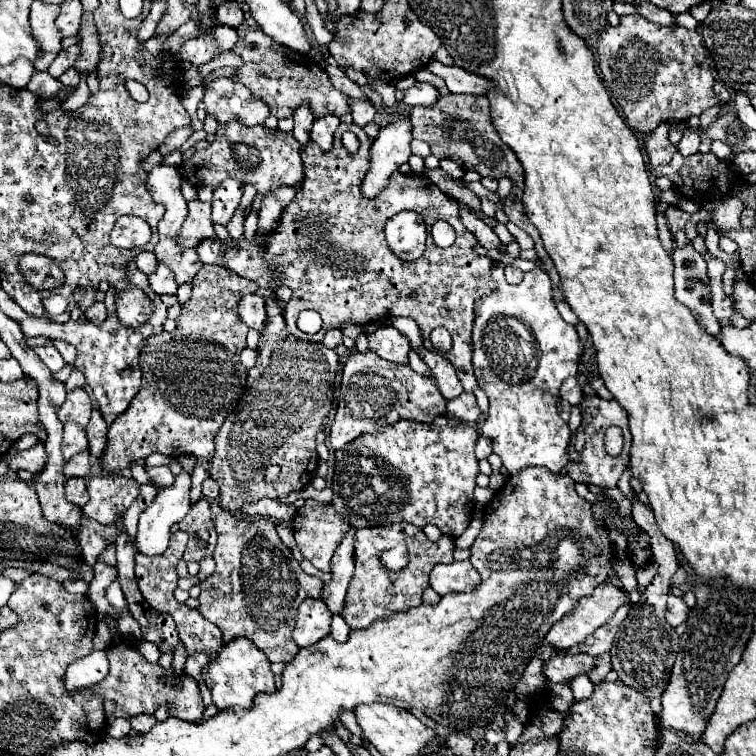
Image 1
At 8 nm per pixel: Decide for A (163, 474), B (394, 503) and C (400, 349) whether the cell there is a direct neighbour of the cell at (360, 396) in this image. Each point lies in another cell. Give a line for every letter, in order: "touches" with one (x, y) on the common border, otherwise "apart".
A: apart
B: touches (391, 424)
C: touches (386, 359)

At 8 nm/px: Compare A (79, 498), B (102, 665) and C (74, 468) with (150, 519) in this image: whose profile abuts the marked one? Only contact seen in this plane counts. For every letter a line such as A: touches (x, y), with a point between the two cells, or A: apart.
A: apart
B: apart
C: apart

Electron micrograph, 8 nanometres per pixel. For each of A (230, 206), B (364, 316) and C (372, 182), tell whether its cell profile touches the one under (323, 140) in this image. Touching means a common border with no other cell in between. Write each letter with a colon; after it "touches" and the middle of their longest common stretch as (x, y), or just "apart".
A: apart
B: touches (332, 141)
C: apart

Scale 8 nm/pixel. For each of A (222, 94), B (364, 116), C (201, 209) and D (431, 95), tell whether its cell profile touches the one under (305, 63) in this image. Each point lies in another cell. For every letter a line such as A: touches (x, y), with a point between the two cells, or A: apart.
A: touches (253, 94)
B: touches (348, 105)
C: apart
D: apart

